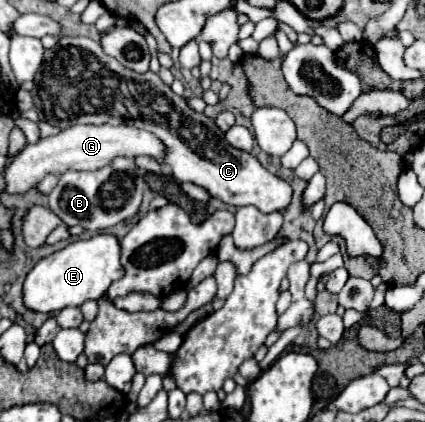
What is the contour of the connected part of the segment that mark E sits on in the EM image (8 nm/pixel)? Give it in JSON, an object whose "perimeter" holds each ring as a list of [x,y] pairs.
{"perimeter":[[[96,235],[86,241],[70,243],[68,247],[40,259],[24,279],[22,299],[30,311],[56,313],[64,307],[80,307],[84,301],[100,299],[110,283],[122,275],[124,269],[120,265],[118,239],[114,235]]]}

